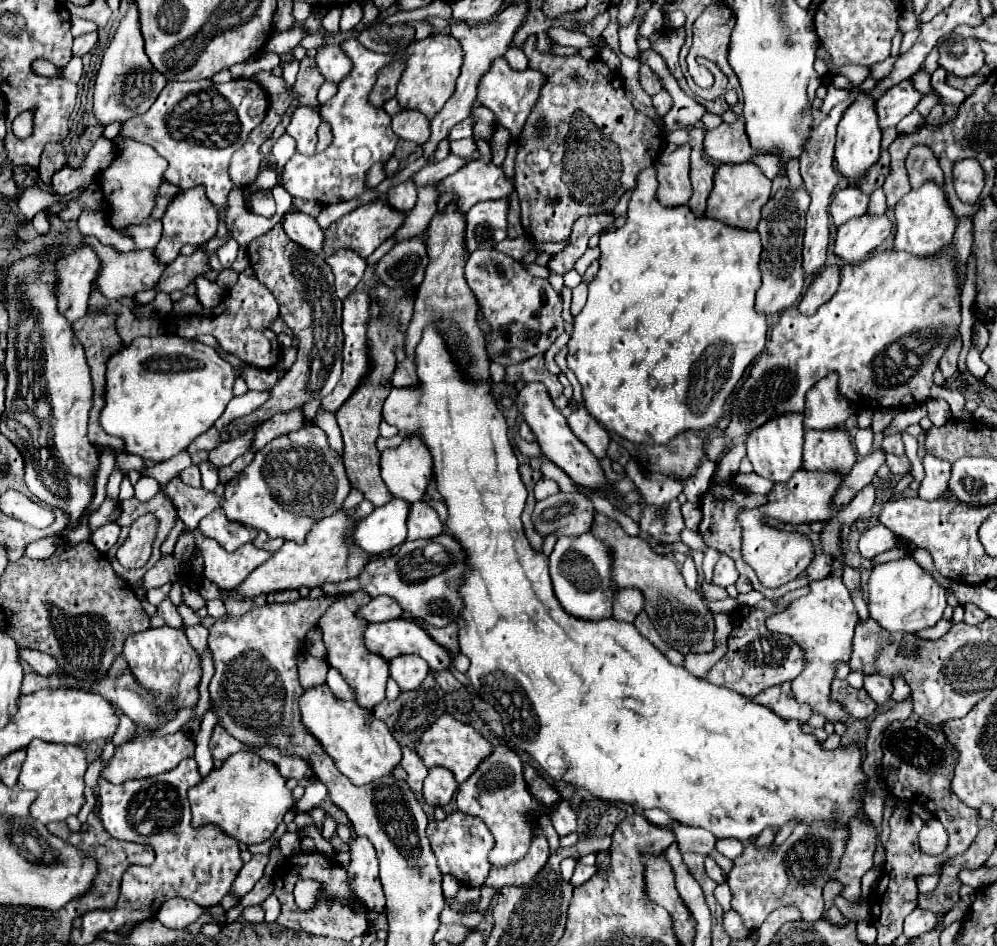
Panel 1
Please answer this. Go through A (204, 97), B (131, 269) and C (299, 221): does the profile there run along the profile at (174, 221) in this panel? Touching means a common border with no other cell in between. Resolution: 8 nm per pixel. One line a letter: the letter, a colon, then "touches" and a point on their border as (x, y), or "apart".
A: touches (205, 192)
B: touches (156, 258)
C: apart

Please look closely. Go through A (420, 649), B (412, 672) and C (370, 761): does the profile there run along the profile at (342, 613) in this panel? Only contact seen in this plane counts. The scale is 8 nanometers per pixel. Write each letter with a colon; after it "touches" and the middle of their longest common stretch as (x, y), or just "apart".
A: touches (368, 649)
B: touches (388, 668)
C: touches (362, 707)

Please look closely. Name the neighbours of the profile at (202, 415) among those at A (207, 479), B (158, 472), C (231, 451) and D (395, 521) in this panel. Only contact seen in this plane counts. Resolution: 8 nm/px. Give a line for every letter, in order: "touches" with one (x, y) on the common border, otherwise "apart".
A: apart
B: touches (172, 456)
C: apart
D: apart

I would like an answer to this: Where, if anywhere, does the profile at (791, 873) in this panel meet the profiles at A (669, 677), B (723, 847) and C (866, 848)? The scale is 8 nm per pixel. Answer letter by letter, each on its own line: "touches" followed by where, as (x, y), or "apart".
A: touches (824, 822)
B: touches (741, 853)
C: touches (842, 854)

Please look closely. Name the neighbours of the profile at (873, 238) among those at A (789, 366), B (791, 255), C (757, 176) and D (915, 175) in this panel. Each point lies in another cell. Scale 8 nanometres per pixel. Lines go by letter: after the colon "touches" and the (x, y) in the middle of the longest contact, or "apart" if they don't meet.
A: touches (860, 261)
B: apart
C: apart
D: apart

